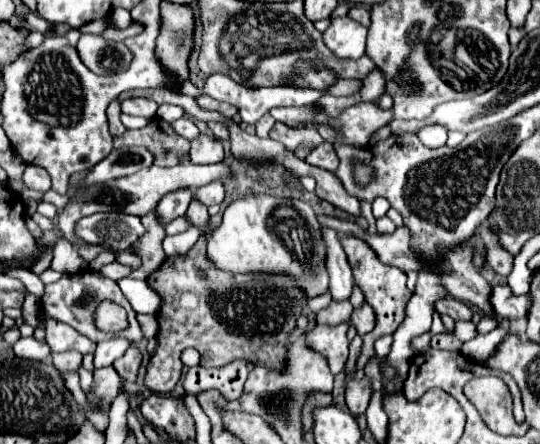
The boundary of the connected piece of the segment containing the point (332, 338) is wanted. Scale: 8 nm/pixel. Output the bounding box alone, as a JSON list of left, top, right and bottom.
[306,322,350,374]

